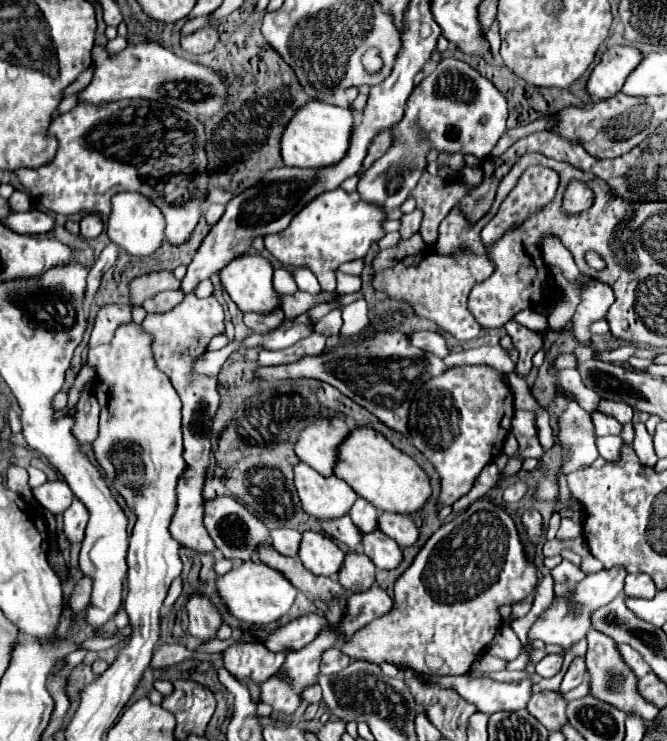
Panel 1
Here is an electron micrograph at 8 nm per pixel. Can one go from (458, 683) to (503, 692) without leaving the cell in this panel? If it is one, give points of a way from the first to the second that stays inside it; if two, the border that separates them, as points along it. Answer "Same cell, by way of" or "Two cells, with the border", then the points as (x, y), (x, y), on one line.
Same cell, by way of (460, 684)

